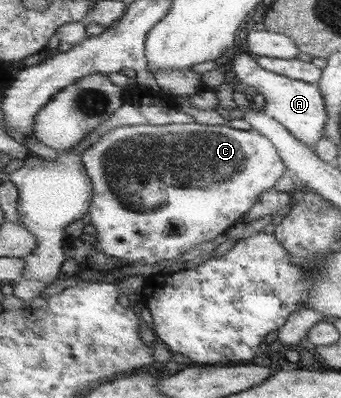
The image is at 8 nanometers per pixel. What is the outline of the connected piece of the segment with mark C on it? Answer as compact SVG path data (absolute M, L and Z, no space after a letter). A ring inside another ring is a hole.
M197 122L189 124L166 124L163 126L145 124L137 126L121 126L115 130L111 130L106 134L97 145L83 155L83 160L91 177L94 197L91 208L89 208L89 216L91 222L96 229L96 250L108 254L113 258L118 258L122 262L130 264L155 264L171 263L182 259L186 252L191 249L197 249L201 244L207 242L215 242L218 236L223 235L230 228L233 228L237 223L242 222L243 218L248 214L251 208L259 202L259 198L263 192L271 190L281 178L285 175L290 175L286 162L282 159L275 144L263 136L261 131L253 128L249 130L238 130L237 128L229 127L229 124L224 125L209 125L199 124Z

